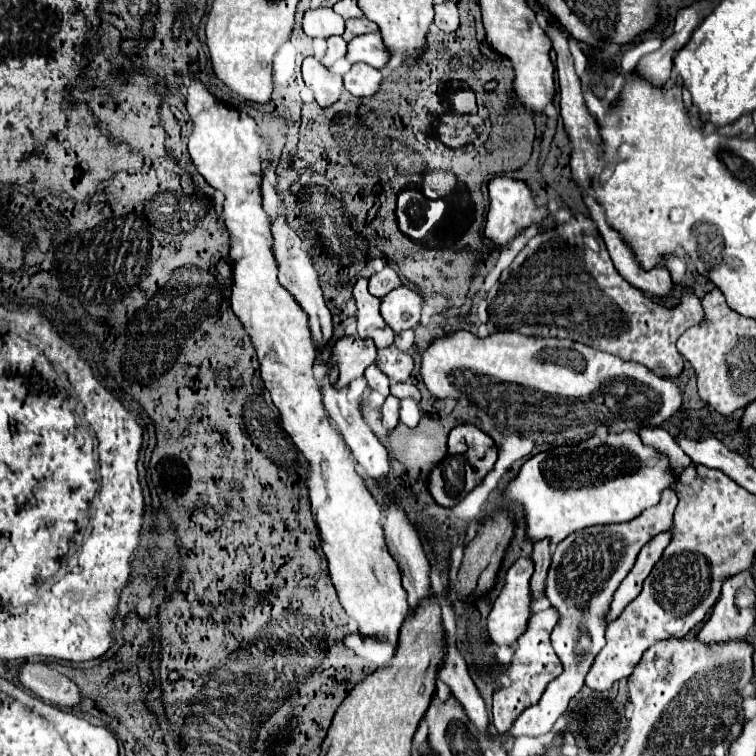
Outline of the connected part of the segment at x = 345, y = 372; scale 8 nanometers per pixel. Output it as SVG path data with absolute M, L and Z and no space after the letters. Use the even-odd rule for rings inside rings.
M358 334L340 338L332 354L332 364L334 366L338 364L340 370L338 386L346 388L354 378L360 378L364 370L374 362L376 362L376 346L370 338L364 340Z

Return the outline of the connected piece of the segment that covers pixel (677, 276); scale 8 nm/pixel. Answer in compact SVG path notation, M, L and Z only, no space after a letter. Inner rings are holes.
M672 256L672 258L664 258L664 262L666 262L666 268L670 268L670 274L672 274L674 282L678 284L678 282L684 278L684 272L686 272L684 260L682 260L682 258L676 258L676 256Z

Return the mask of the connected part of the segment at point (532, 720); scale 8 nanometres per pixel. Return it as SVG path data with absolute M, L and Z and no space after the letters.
M666 490L660 504L652 510L644 510L644 514L640 514L638 518L624 524L590 526L578 530L556 546L556 552L552 554L552 566L546 578L546 598L556 610L560 610L560 626L556 626L556 630L552 632L552 646L564 664L564 672L548 684L538 704L526 708L516 718L514 728L510 730L514 738L522 734L540 736L550 732L554 722L568 708L570 698L574 698L582 690L584 678L596 654L606 644L606 628L600 614L604 614L604 606L608 606L608 600L612 600L612 594L618 590L622 578L632 570L642 546L650 542L656 534L668 532L672 528L672 514L676 502L676 494L672 490Z

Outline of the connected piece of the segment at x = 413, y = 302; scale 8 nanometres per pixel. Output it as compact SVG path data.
M400 286L384 296L382 318L394 332L402 332L418 326L420 306L422 306L422 294L406 286Z

